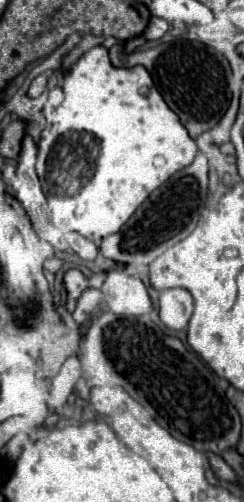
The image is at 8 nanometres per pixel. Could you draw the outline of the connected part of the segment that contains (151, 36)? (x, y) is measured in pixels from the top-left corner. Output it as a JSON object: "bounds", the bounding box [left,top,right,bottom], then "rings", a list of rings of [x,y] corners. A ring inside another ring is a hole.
{"bounds":[144,18,168,40],"rings":[[[152,18],[148,28],[144,30],[144,38],[146,40],[158,40],[166,34],[166,30],[168,30],[168,22],[164,22],[162,18]]]}

